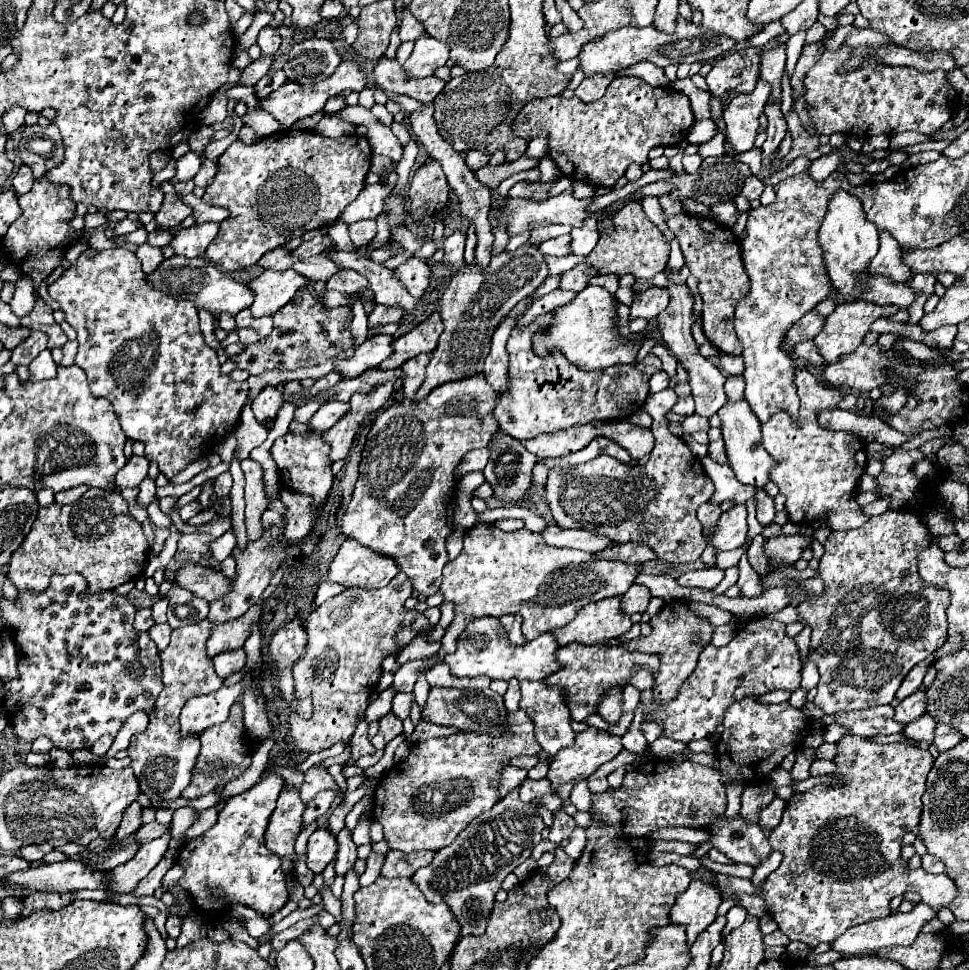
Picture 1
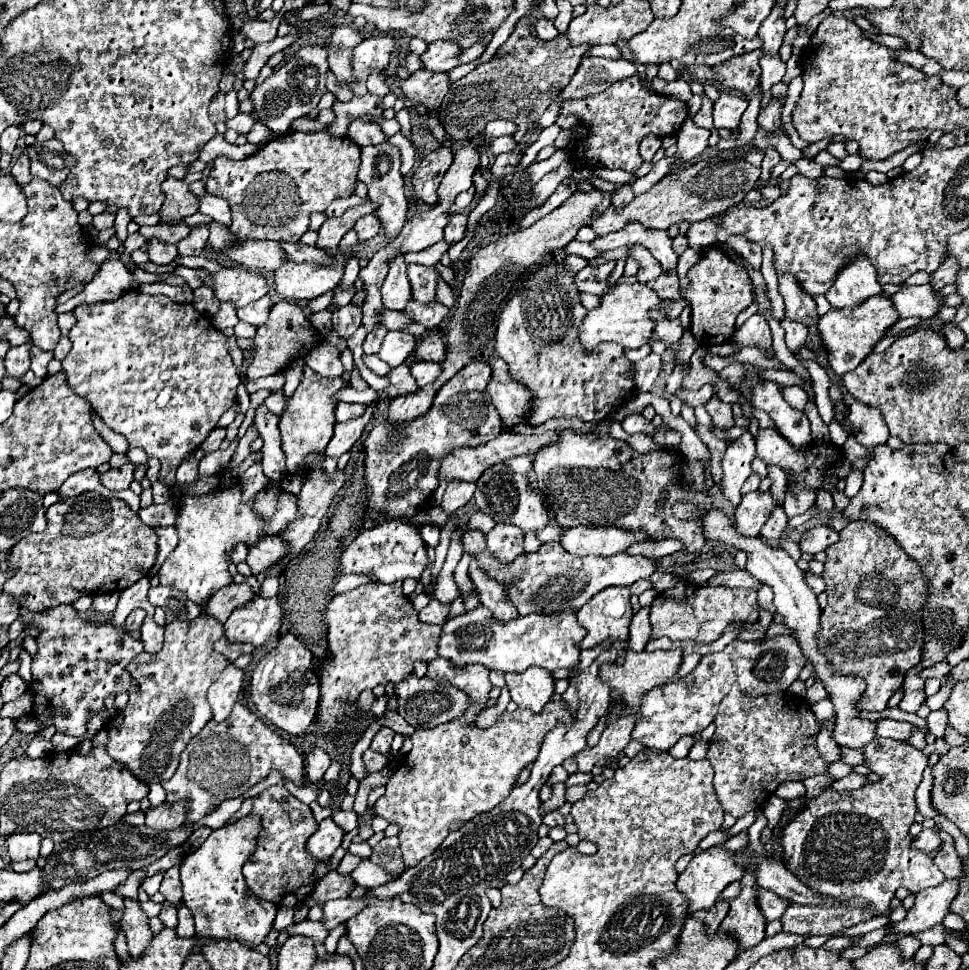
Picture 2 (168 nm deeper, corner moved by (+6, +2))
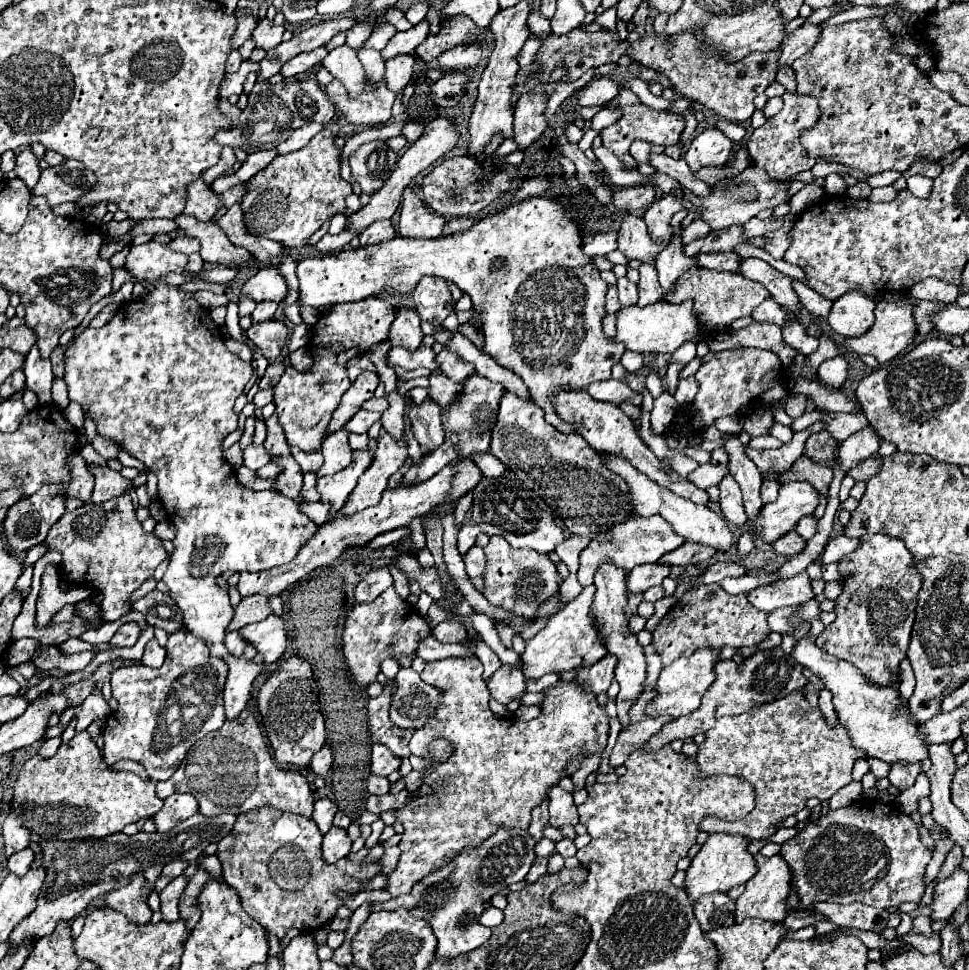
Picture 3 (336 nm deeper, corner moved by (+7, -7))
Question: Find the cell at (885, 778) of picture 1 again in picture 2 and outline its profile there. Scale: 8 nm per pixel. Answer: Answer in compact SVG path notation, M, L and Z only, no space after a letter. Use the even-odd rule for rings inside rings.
M875 738L867 748L861 748L865 756L865 766L879 774L879 782L865 784L859 790L851 792L823 792L817 798L809 800L809 804L783 828L781 834L781 848L783 848L783 862L785 866L813 892L819 892L821 896L839 900L837 906L803 906L803 904L789 904L787 912L781 916L783 932L797 934L797 936L835 936L843 932L843 928L851 928L855 924L867 922L871 918L883 916L885 910L889 910L891 900L895 896L897 888L907 888L909 892L917 894L923 888L939 886L945 876L941 870L933 864L933 858L917 852L911 848L913 838L909 836L909 828L915 822L913 816L917 812L915 802L915 790L921 784L923 770L927 766L927 756L913 748L909 742L899 742L891 738ZM851 898L861 898L869 902L869 908L847 908L843 902Z

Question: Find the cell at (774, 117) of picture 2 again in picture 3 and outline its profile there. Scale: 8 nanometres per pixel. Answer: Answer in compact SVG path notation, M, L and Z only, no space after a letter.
M786 91L782 99L784 99L784 109L778 115L766 119L766 123L754 129L754 133L748 139L748 152L754 165L762 167L772 179L788 179L816 165L816 161L806 154L801 145L800 136L806 129L812 129L818 123L820 117L818 103L814 101L814 97L790 91Z

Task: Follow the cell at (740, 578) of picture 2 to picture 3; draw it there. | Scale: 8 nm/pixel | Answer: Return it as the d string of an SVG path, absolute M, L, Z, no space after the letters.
M802 573L802 575L796 575L782 583L774 583L764 589L754 589L748 593L748 599L756 609L770 613L778 607L802 605L802 603L814 599L814 591L812 591L808 573Z

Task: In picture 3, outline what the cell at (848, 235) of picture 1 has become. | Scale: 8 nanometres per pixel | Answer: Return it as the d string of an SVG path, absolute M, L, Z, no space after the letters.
M850 291L834 301L828 323L840 337L860 337L874 325L874 301L860 291Z

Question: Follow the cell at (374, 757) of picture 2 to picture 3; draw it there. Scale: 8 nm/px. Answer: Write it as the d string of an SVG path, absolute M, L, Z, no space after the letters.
M370 775L366 781L366 787L372 795L386 795L392 787L392 783L386 777L378 777L378 775Z

